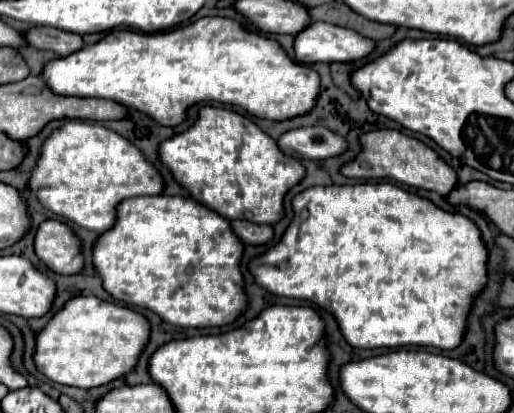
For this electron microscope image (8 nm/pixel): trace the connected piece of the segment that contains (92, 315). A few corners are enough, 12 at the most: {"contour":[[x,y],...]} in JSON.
{"contour":[[72,297],[34,337],[34,363],[80,389],[126,375],[150,325]]}

